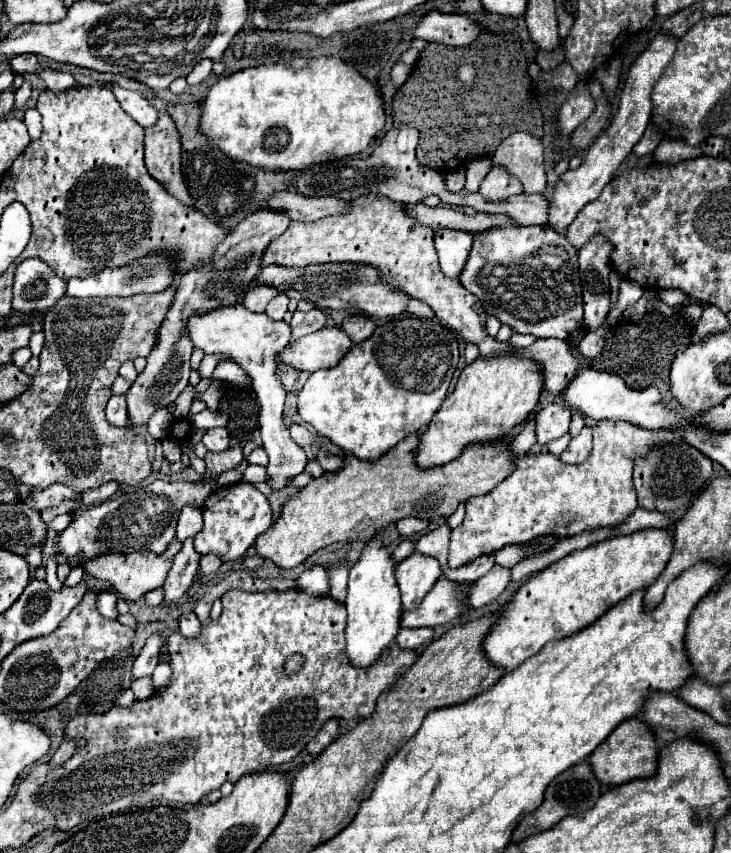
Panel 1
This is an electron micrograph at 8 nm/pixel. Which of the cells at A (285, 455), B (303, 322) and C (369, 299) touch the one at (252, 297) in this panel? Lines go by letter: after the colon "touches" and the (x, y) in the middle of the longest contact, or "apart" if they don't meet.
A: touches (250, 309)
B: apart
C: touches (269, 286)

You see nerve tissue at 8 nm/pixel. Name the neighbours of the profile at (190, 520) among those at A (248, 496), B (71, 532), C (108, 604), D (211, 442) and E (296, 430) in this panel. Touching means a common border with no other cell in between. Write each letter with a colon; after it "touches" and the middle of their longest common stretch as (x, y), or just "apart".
A: touches (202, 523)
B: touches (179, 514)
C: apart
D: apart
E: apart

